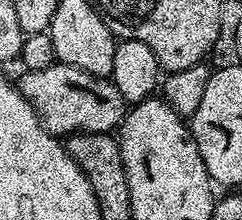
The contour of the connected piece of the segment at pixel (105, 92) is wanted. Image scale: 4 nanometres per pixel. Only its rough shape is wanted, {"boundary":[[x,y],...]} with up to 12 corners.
{"boundary":[[51,63],[24,100],[57,137],[107,135],[126,104],[111,78]]}

